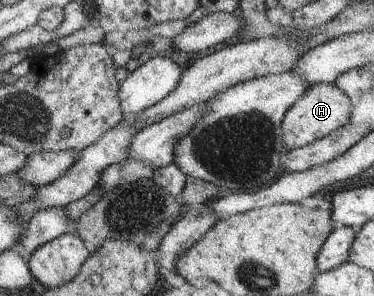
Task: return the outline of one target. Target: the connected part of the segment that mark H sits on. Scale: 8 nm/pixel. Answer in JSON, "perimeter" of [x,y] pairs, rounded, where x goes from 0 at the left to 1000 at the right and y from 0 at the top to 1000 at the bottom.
{"perimeter":[[[896,280],[832,284],[805,331],[767,372],[754,405],[754,463],[765,510],[807,497],[874,459],[933,412],[939,334]]]}

